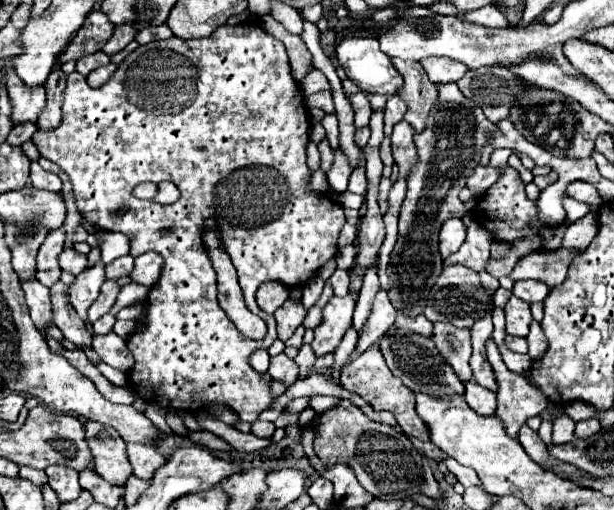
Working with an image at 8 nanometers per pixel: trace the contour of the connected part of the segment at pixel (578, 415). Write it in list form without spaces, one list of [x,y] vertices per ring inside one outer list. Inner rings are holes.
[[[573,401],[573,403],[565,405],[565,411],[567,411],[567,415],[569,415],[573,421],[583,421],[583,419],[595,417],[595,413],[597,413],[595,407],[589,407],[589,405],[583,403],[583,401]]]

